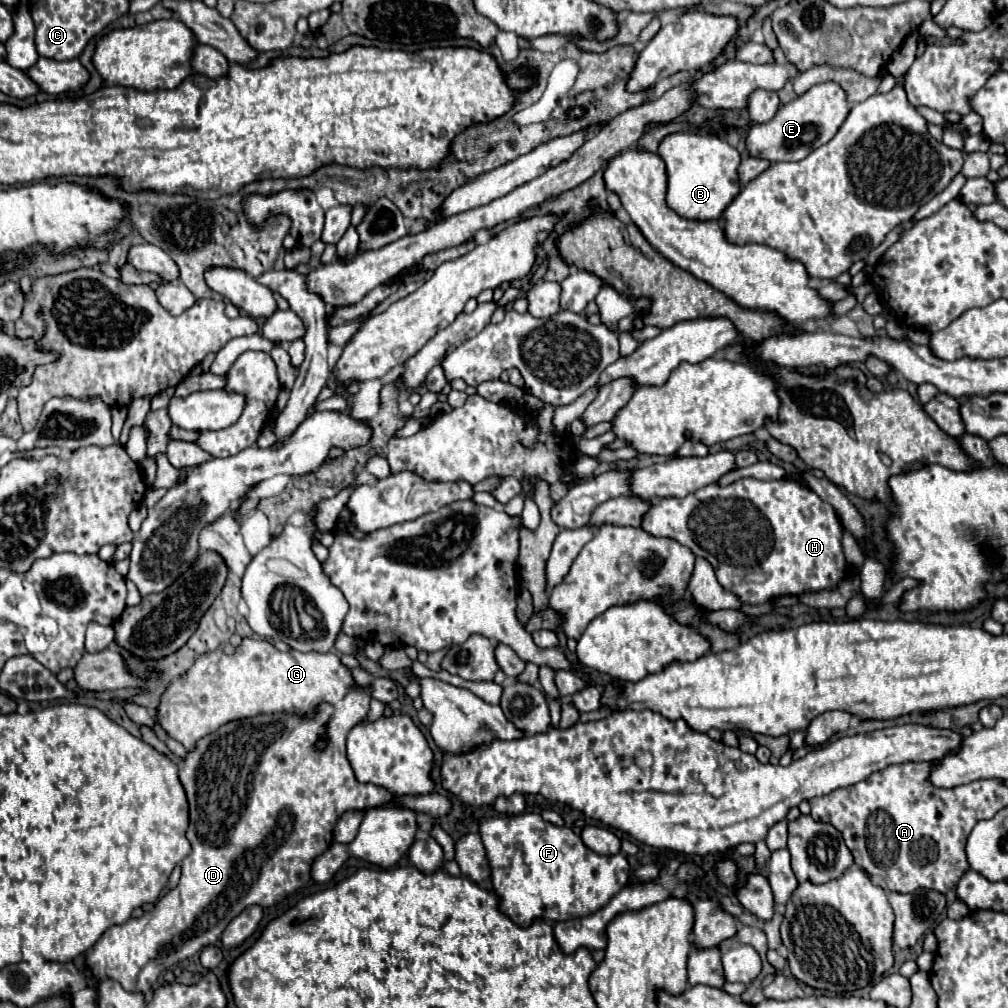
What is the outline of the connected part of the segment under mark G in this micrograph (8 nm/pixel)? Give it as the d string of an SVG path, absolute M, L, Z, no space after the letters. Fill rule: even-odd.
M244 639L234 655L204 653L182 677L172 681L162 693L156 721L190 751L200 737L228 721L280 711L312 713L322 701L342 701L352 685L350 669L340 663L336 653L300 653L294 649L282 653L266 639ZM210 663L218 665L216 675L208 673Z

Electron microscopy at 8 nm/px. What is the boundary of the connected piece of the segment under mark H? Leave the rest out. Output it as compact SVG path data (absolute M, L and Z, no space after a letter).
M744 477L726 487L718 483L706 485L682 499L656 499L640 527L650 535L676 539L696 557L706 559L714 567L718 583L734 593L742 605L760 605L782 595L834 589L844 577L852 575L842 553L842 527L834 507L794 479L758 481Z

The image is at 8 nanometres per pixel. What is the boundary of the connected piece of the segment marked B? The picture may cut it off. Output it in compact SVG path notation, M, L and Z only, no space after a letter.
M672 133L660 141L658 155L666 163L668 173L666 195L668 207L686 219L698 221L722 219L724 209L732 203L732 199L740 191L736 175L740 165L740 153L718 135Z

